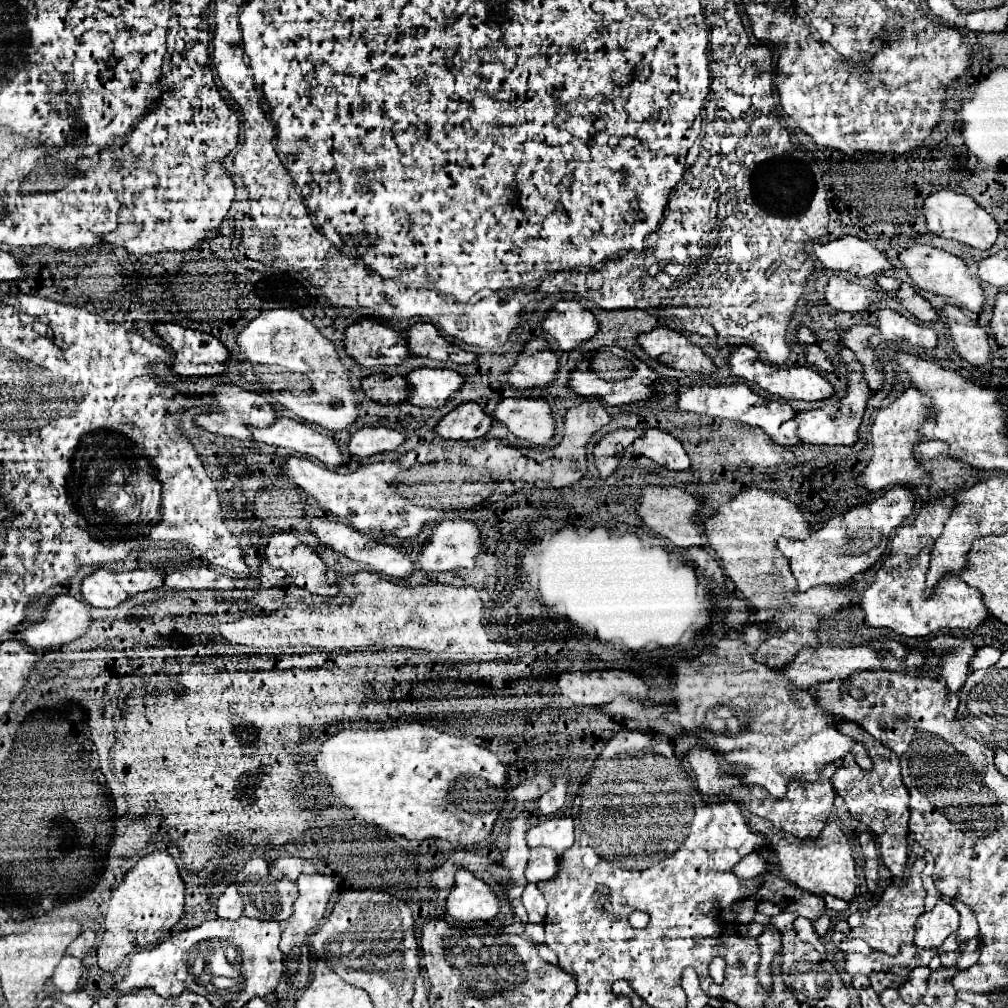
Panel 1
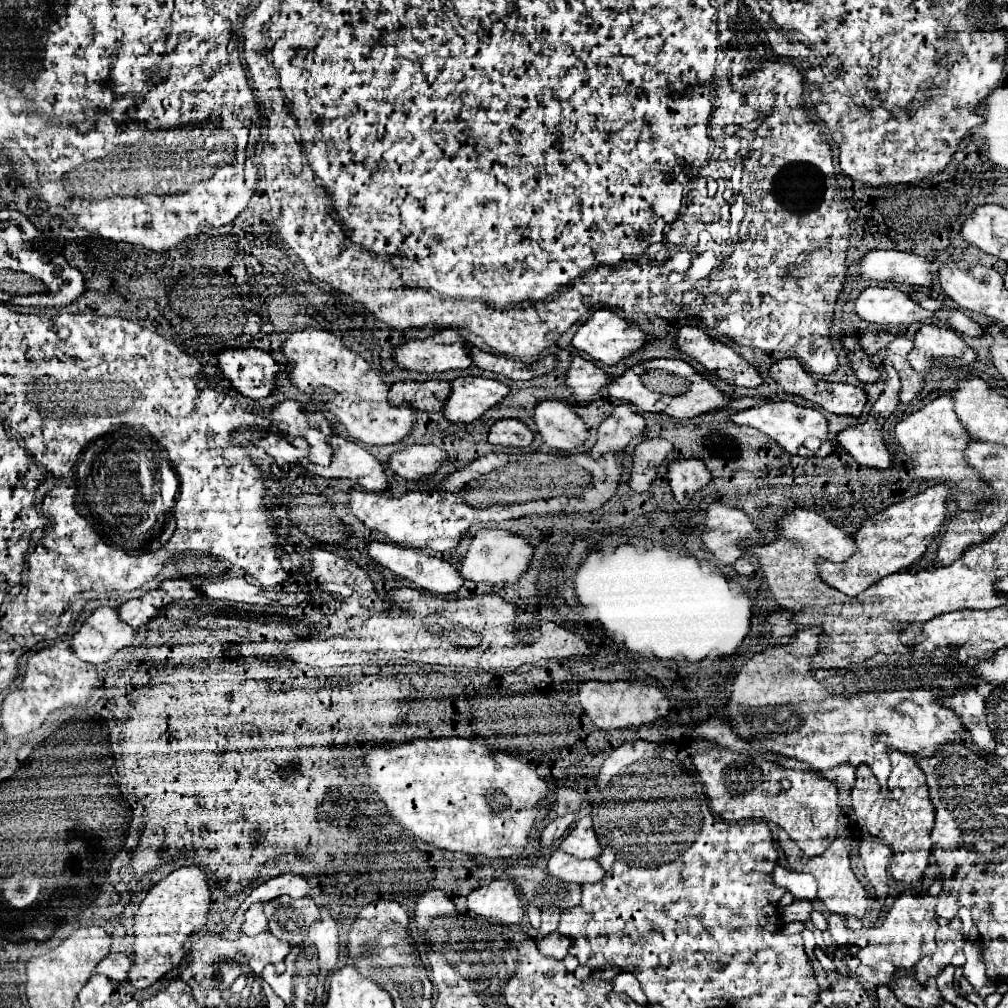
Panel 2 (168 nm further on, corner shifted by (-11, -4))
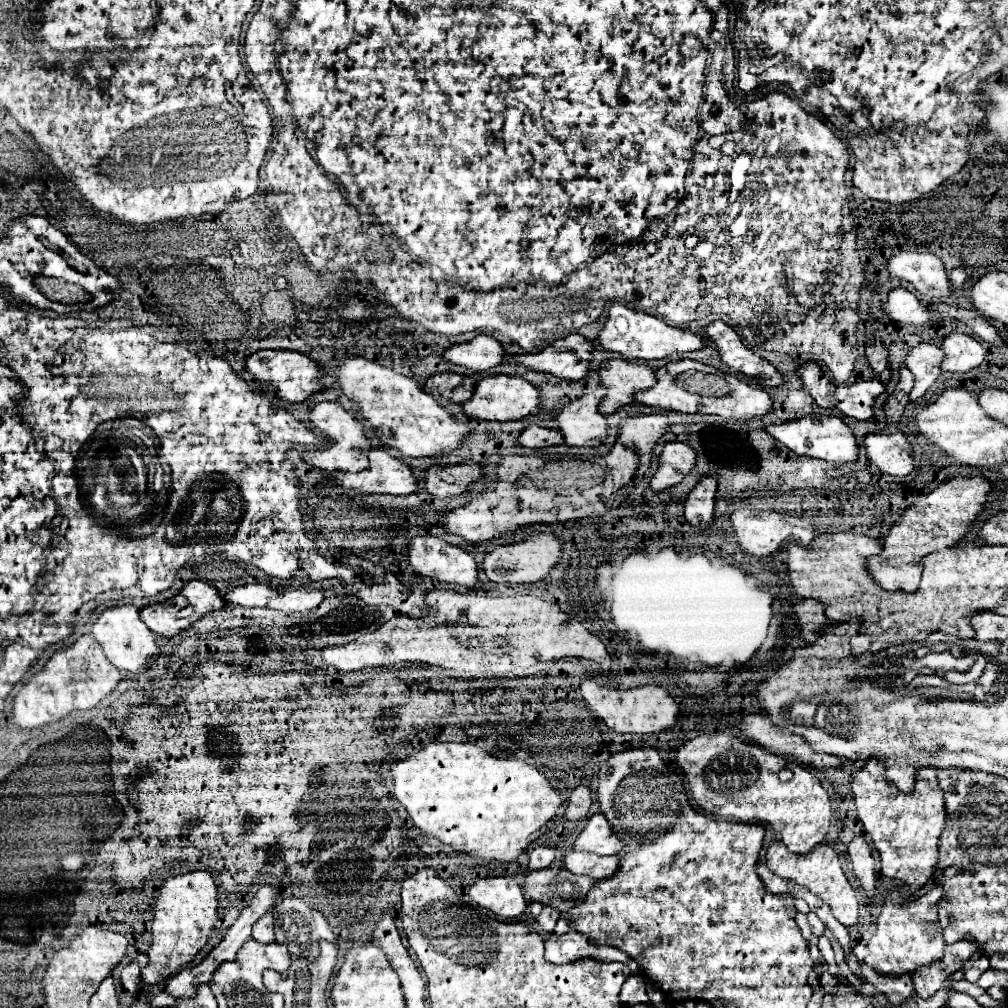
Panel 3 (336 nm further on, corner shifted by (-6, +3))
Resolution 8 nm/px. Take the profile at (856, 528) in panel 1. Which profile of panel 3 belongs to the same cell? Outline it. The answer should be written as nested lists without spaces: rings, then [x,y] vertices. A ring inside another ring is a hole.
[[[982,476],[974,478],[952,478],[940,484],[934,492],[918,496],[918,502],[900,514],[900,520],[894,522],[884,538],[884,552],[868,560],[874,580],[886,590],[916,592],[922,576],[920,560],[938,548],[950,548],[964,540],[970,532],[970,526],[990,502],[988,494],[992,492],[992,482]]]

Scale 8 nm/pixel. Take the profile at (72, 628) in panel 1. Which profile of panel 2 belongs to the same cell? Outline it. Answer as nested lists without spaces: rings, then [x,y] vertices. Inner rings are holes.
[[[97,607],[79,625],[79,631],[69,639],[69,649],[81,661],[105,663],[111,653],[125,645],[133,645],[133,627],[119,619],[117,611],[111,607]]]

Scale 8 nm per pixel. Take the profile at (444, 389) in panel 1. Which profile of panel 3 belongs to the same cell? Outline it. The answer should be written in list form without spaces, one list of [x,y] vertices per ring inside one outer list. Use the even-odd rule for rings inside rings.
[[[490,376],[476,384],[476,392],[468,404],[464,404],[464,412],[472,418],[482,420],[522,420],[540,412],[540,392],[528,380],[518,376]]]

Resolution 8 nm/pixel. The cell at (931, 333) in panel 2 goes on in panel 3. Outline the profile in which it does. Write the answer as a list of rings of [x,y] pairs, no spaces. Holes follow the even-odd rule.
[[[960,332],[946,336],[942,340],[942,348],[946,352],[942,370],[946,372],[968,372],[980,366],[986,358],[986,350],[976,338]]]

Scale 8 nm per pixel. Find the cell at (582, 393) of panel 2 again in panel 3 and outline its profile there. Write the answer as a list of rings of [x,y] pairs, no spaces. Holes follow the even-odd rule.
[[[610,360],[600,370],[602,386],[608,388],[608,396],[600,404],[602,414],[616,414],[628,404],[636,404],[634,394],[652,388],[658,378],[656,370],[648,364],[636,364],[626,360]]]

